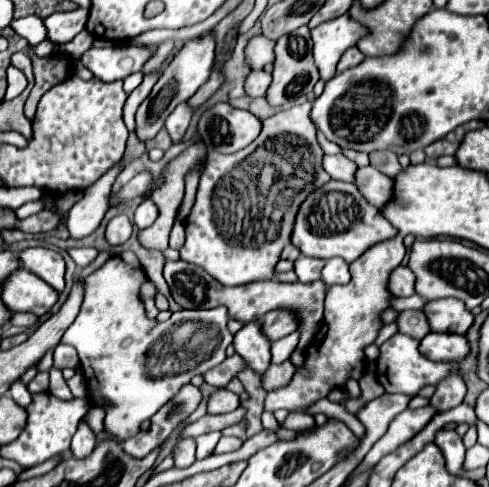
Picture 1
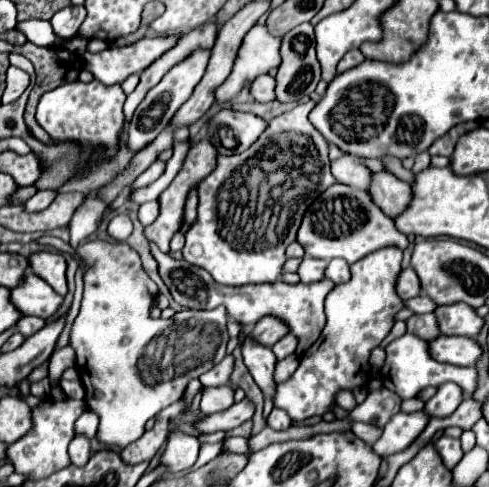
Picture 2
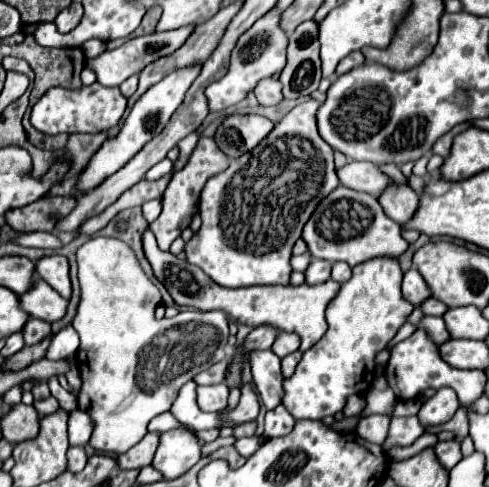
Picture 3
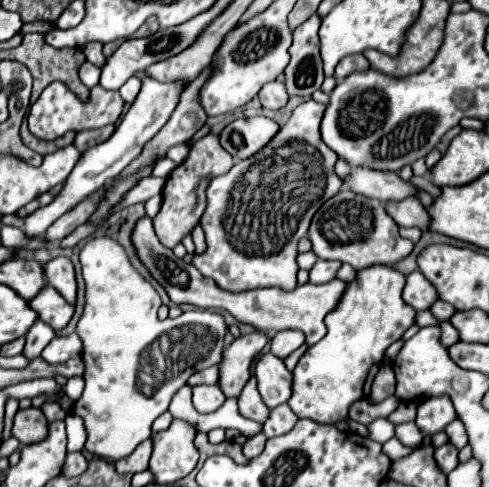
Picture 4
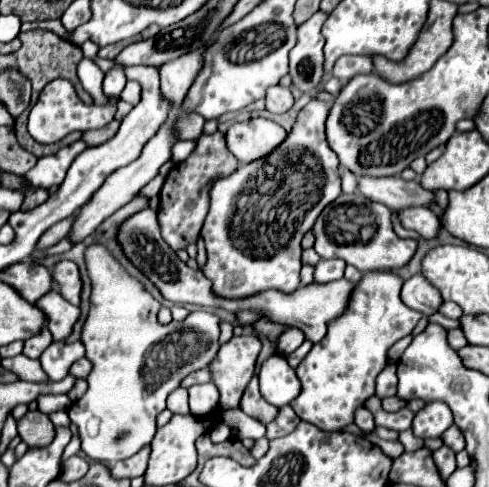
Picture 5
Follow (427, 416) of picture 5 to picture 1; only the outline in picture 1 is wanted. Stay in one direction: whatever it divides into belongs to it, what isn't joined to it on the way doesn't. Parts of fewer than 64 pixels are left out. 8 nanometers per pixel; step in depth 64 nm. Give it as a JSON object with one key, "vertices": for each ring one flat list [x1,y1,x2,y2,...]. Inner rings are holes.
{"vertices":[[448,376,448,380,436,386,434,396,430,398,430,406,436,408,436,412,446,412,462,404,464,396,466,396,464,380,460,380,460,376]]}

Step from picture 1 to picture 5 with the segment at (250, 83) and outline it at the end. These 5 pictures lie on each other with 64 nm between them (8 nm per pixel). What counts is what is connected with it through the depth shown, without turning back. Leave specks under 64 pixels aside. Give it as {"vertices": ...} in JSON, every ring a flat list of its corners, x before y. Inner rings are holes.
{"vertices":[[276,86,266,92,266,110,272,114,284,114,292,108,292,104,294,104,294,96,290,94,288,88]]}

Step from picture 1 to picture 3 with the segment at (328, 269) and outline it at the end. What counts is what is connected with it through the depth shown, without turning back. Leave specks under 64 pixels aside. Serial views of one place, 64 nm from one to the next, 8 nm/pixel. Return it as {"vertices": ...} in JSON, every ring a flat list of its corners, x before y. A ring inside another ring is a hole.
{"vertices":[[334,262,332,280,336,280,336,282,342,284,342,282,348,282,350,276,352,276,352,268,350,268,348,264,344,264,344,262]]}

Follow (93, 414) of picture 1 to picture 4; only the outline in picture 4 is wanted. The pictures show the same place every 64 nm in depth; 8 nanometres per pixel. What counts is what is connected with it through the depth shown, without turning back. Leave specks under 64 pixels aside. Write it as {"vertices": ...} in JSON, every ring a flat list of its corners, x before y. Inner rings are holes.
{"vertices":[[68,413,66,416,66,433,67,433,67,452,78,452,84,448,86,442,86,430,82,424,82,418,72,416]]}

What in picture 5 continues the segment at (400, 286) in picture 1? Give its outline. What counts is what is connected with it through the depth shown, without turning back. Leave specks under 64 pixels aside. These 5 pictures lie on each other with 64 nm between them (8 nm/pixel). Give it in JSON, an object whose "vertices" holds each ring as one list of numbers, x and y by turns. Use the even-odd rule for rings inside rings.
{"vertices":[[416,274,402,286,402,302,412,310,422,312,424,316,432,316,440,310,444,300,440,292,432,284,428,284,428,280,424,280,422,274]]}

